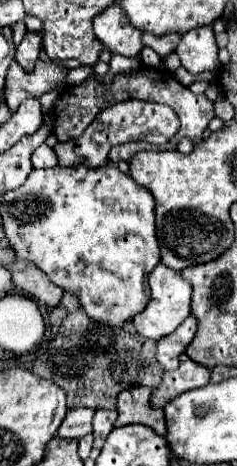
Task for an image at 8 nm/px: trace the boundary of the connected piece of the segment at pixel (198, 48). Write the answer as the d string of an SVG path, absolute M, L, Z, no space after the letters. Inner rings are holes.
M201 25L199 29L191 29L191 33L183 33L179 49L175 49L181 65L191 73L215 71L219 67L217 51L219 49L211 25Z

